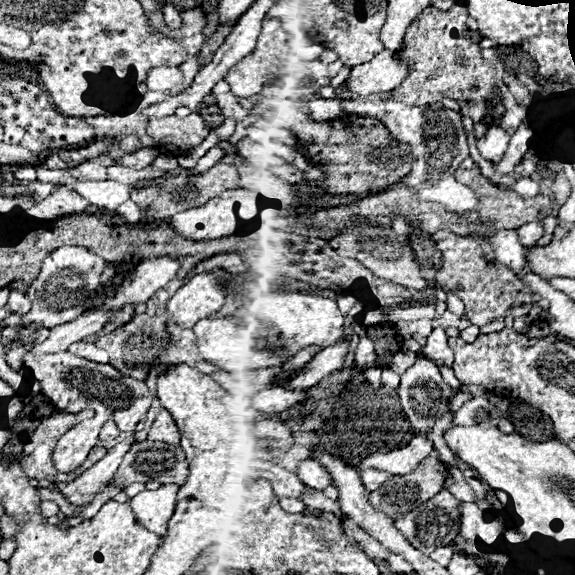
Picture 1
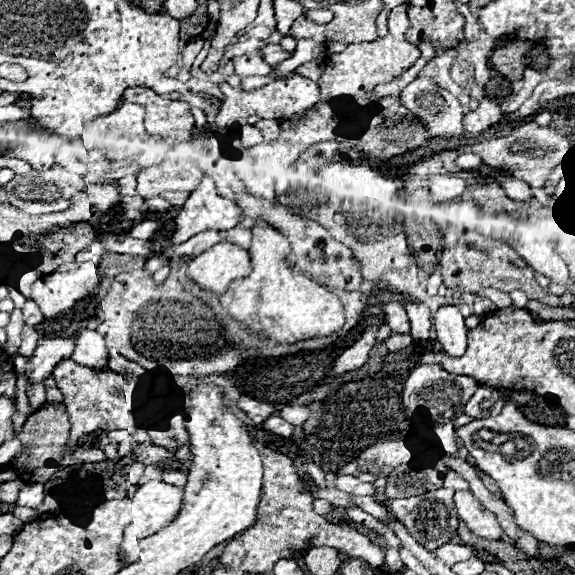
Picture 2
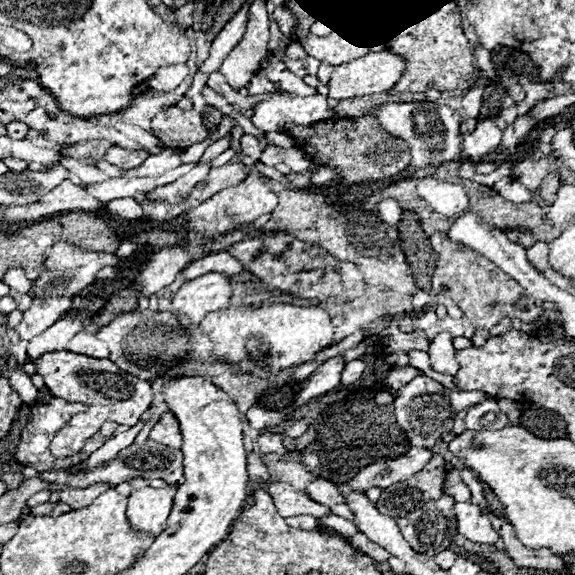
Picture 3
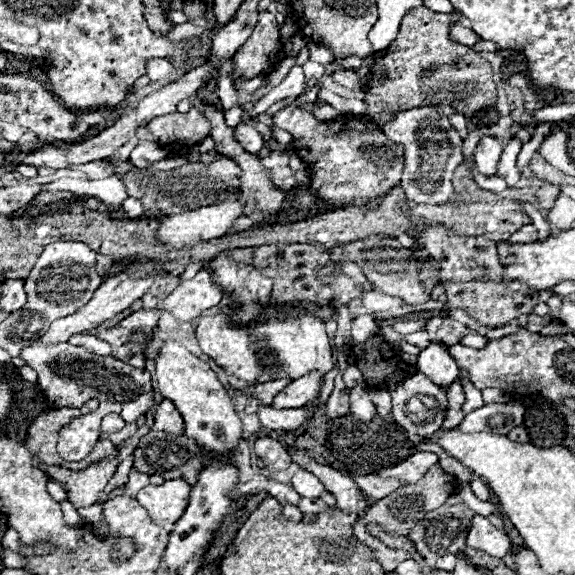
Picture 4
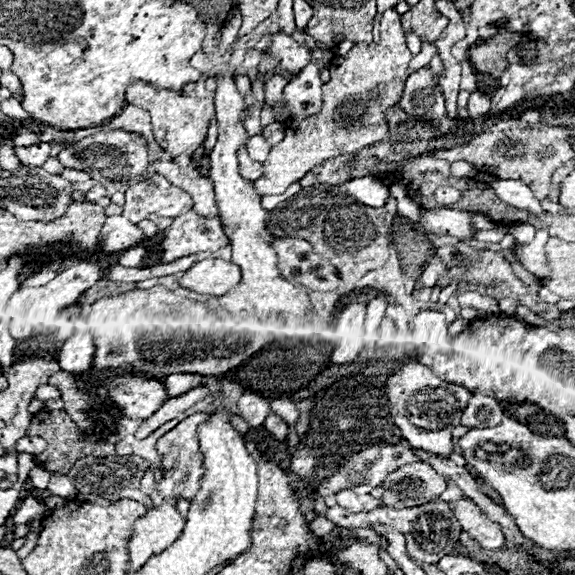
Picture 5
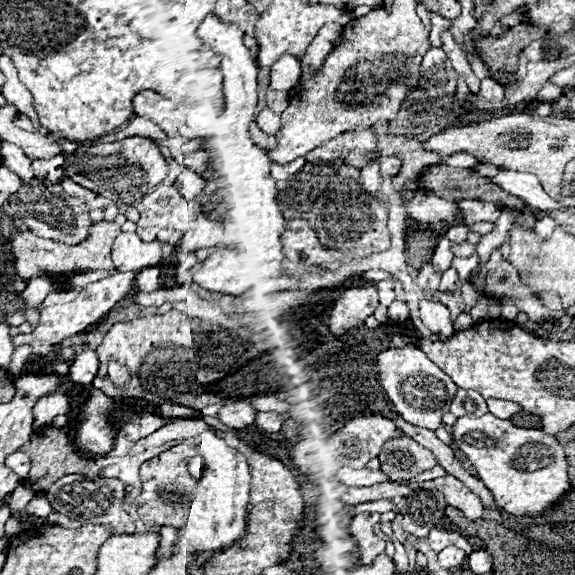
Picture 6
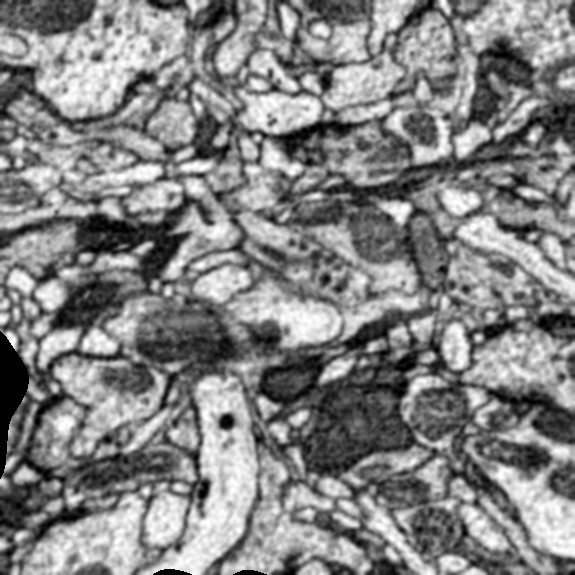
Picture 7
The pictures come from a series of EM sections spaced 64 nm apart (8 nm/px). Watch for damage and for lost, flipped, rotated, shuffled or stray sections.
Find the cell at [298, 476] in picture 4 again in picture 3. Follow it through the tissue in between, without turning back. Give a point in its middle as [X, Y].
[326, 493]

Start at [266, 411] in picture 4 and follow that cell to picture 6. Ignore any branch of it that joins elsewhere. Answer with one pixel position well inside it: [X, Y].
[239, 414]

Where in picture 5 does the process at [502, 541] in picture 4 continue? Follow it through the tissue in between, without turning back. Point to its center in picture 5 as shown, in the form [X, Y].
[489, 535]

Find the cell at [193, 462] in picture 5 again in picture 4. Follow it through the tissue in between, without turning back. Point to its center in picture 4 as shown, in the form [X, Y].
[168, 420]

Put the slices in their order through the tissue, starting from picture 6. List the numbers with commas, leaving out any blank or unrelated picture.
6, 5, 2, 7, 3, 1, 4

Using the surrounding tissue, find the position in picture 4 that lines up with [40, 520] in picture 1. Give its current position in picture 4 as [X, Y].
[44, 505]

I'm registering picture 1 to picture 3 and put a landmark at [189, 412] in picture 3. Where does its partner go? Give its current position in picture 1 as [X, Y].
[187, 413]

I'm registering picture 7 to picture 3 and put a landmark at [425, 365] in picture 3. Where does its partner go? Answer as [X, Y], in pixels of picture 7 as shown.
[435, 364]

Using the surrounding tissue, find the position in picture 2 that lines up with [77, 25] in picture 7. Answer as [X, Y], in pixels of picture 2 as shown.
[73, 36]

